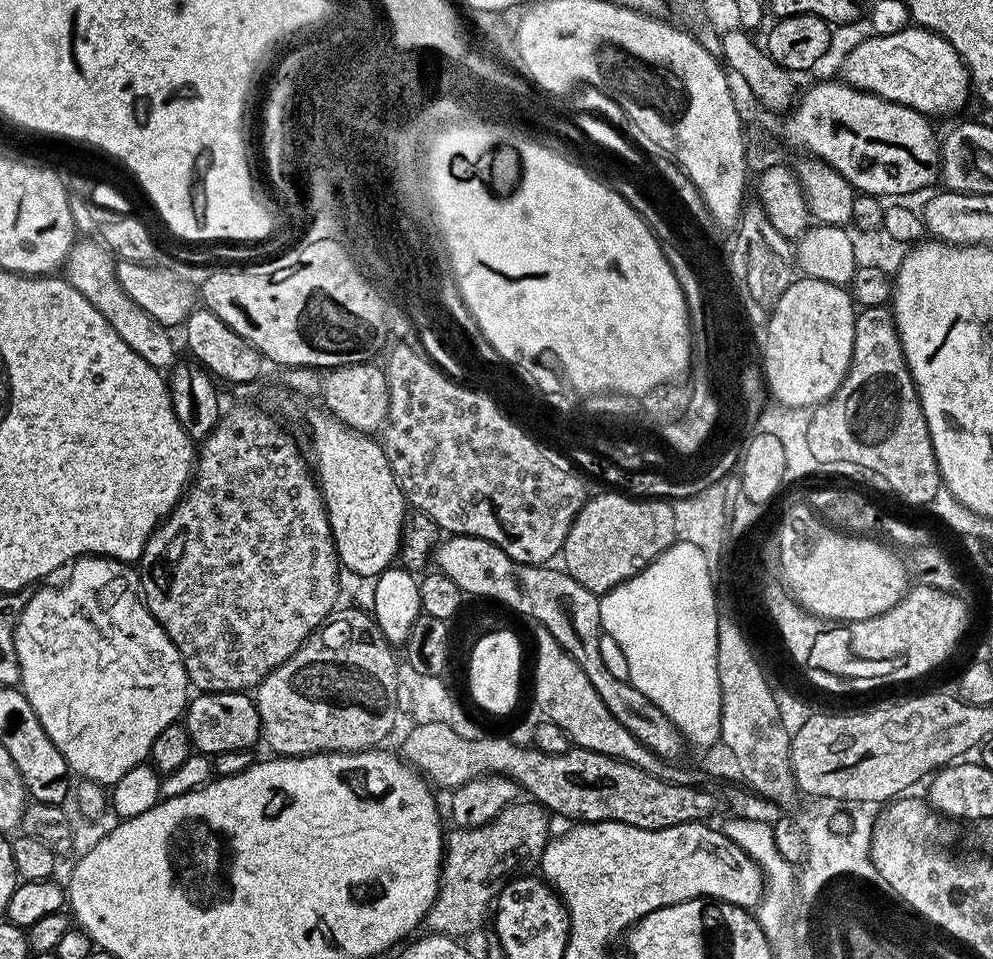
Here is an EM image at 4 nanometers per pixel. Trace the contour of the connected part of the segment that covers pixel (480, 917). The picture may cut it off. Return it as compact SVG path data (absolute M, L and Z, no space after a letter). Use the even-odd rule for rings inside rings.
M455 827L445 835L440 891L424 919L425 925L428 924L433 933L455 938L464 938L464 935L481 926L498 892L497 885L494 886L493 882L499 878L499 871L508 862L504 856L496 856L496 860L492 860L492 856L484 856L480 848L476 848L476 852L464 852L464 856L452 856L452 844L456 844L460 836L468 836L468 828Z

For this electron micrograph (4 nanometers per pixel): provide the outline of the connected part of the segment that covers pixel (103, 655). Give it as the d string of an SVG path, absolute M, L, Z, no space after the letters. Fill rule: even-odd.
M85 556L75 561L67 569L67 572L68 577L65 578L64 584L58 585L57 588L37 587L35 589L37 592L29 600L23 601L20 614L16 617L14 646L20 667L18 687L30 702L34 714L38 714L38 718L42 722L42 730L46 730L46 734L50 734L50 742L54 742L54 746L58 746L58 754L62 754L62 758L66 758L69 769L75 775L77 772L77 777L83 781L92 781L101 786L113 786L136 764L145 763L152 755L154 738L158 738L158 734L162 734L162 730L166 730L166 726L177 723L185 715L190 699L188 675L174 642L150 614L148 607L144 605L140 591L140 577L137 569L131 563L110 560L106 556Z

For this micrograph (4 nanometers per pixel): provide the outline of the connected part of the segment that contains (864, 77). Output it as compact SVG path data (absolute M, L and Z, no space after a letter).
M907 26L902 30L898 30L894 34L869 35L864 38L859 45L845 58L842 69L842 80L845 84L851 84L855 88L861 88L863 92L872 92L876 96L881 96L884 100L889 100L895 104L901 104L907 108L913 108L915 112L923 112L925 114L933 114L932 112L956 112L968 100L968 92L970 96L970 73L964 65L964 60L957 54L950 42L946 42L937 32L930 32L926 28L919 26Z

